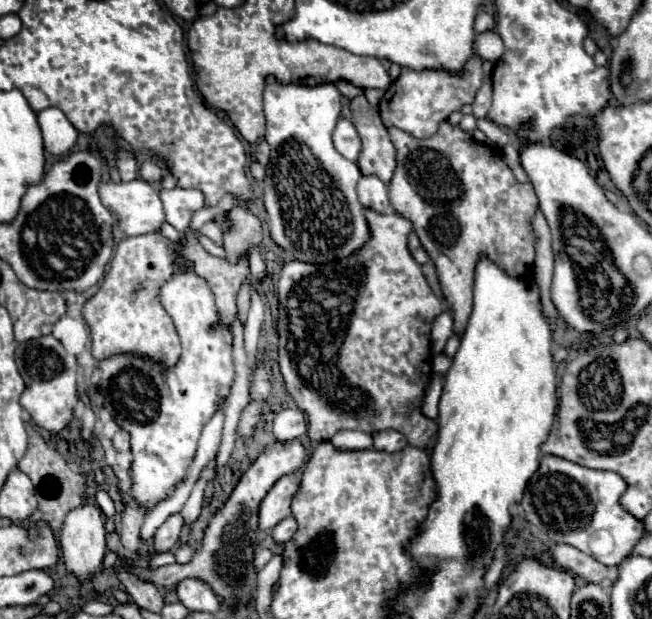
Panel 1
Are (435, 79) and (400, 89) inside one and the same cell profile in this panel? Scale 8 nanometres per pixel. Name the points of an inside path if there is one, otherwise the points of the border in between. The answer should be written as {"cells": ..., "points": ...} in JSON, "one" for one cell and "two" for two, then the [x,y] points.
{"cells":"one","points":[[418,83]]}

